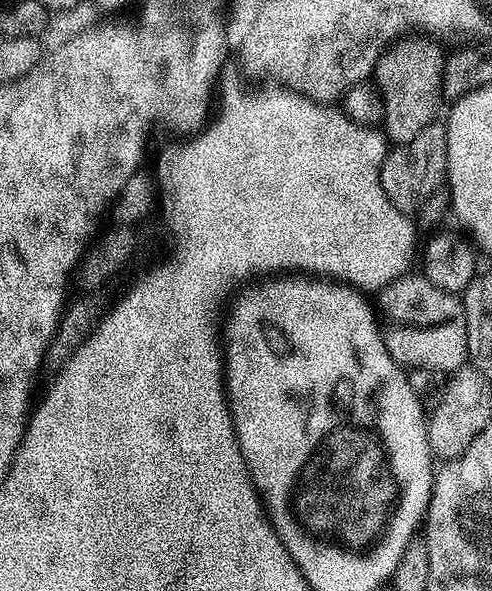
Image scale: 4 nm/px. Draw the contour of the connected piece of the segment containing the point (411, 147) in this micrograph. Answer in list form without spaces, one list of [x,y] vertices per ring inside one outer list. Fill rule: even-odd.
[[[436,120],[400,146],[392,145],[387,151],[381,168],[381,182],[389,200],[404,212],[415,212],[422,207],[433,192],[447,180],[447,128],[442,121]]]

